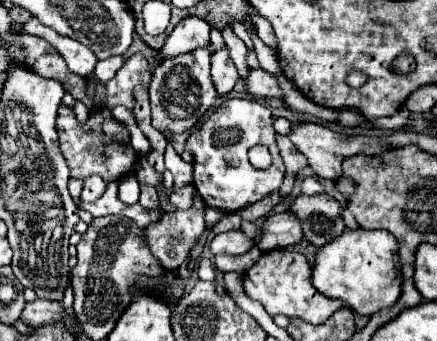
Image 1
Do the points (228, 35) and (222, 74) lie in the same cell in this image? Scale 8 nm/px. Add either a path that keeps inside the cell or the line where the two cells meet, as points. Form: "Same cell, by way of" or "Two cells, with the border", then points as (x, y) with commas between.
Two cells, with the border (226, 47), (228, 49), (228, 52), (230, 53), (232, 64), (236, 65), (240, 78)

